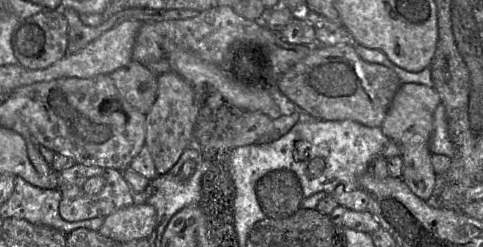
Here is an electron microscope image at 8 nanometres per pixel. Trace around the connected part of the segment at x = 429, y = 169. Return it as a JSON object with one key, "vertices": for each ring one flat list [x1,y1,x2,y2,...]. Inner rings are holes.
{"vertices":[[403,83,394,95,380,127,384,135,401,148,403,168,400,178,411,192,424,201,428,201,438,188,439,177,431,164,432,153,429,142,433,133,434,112,440,103,441,98,433,87,417,83]]}

